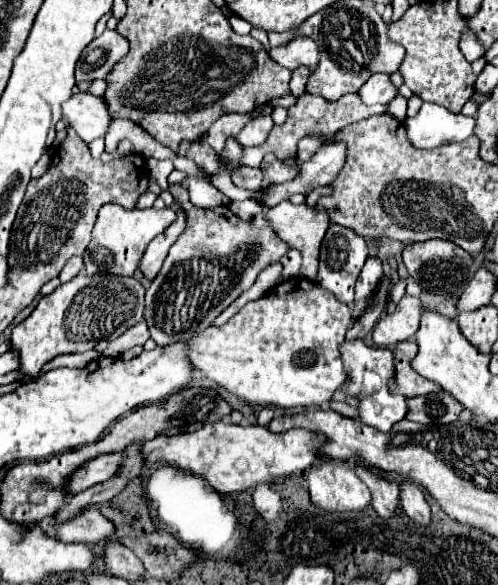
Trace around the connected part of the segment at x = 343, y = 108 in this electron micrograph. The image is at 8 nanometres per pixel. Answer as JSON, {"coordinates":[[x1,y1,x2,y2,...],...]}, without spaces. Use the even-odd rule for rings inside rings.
{"coordinates":[[303,94,299,96,297,104,289,108,289,116,287,116,287,122,281,124,281,126,275,126,267,138,267,142,263,146,253,146,253,148,245,148,245,156,243,156,243,164,245,166,261,166,261,158,269,152,273,152,275,156,285,156,285,162,293,162,295,154,297,154,297,140,307,136,307,134,325,134,325,136,335,136,337,130,341,130,343,126,347,124,353,124,353,122,359,122,359,120,365,120,373,114,383,114,387,108,381,106,381,104,375,104,375,106,367,106,359,100,357,94,345,94,343,98,339,98,337,102,327,102,319,96,311,96,311,94]]}

